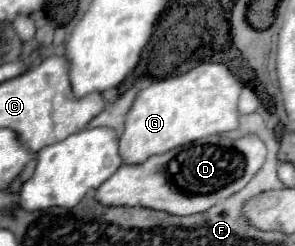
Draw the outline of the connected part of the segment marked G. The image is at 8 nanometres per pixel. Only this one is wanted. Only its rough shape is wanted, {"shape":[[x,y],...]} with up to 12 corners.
{"shape":[[206,61],[147,78],[124,163],[238,129],[240,79]]}

